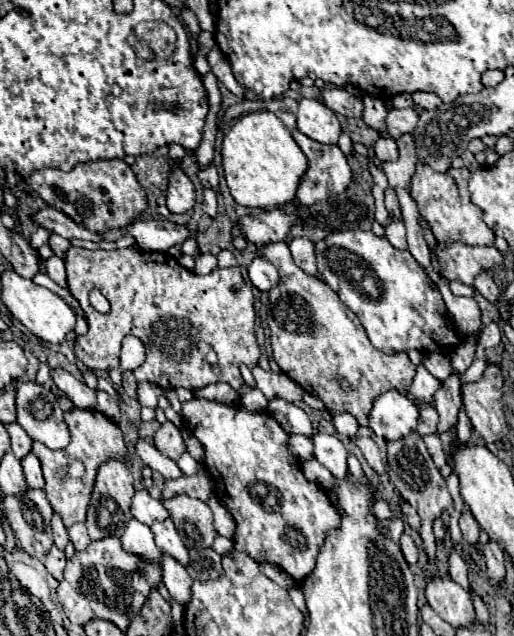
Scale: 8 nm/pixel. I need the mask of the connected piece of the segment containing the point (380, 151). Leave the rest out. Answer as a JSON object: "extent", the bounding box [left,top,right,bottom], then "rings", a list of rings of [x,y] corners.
{"extent":[374,138,398,162],"rings":[[[378,138],[374,144],[374,154],[378,160],[388,162],[388,160],[396,160],[398,158],[398,146],[394,138]]]}

